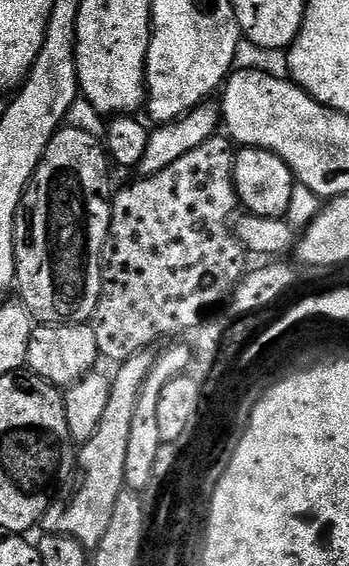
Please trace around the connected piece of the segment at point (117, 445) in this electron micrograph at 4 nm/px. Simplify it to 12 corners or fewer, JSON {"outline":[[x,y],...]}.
{"outline":[[155,354],[132,355],[110,377],[78,486],[51,500],[43,534],[97,549],[124,491],[132,415]]}

